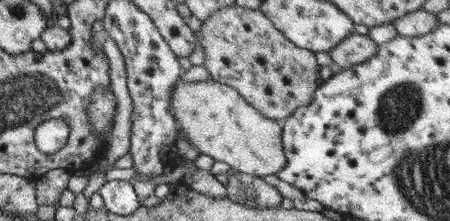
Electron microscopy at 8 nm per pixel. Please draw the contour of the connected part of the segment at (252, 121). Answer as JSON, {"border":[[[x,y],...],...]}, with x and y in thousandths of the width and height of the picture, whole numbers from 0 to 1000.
{"border":[[[469,357],[451,371],[400,362],[380,412],[380,502],[398,588],[389,643],[356,679],[353,706],[364,742],[396,697],[391,638],[411,624],[429,670],[438,670],[442,697],[502,733],[531,783],[593,805],[616,792],[636,747],[627,656],[629,552],[580,520],[533,434],[527,403]]]}

